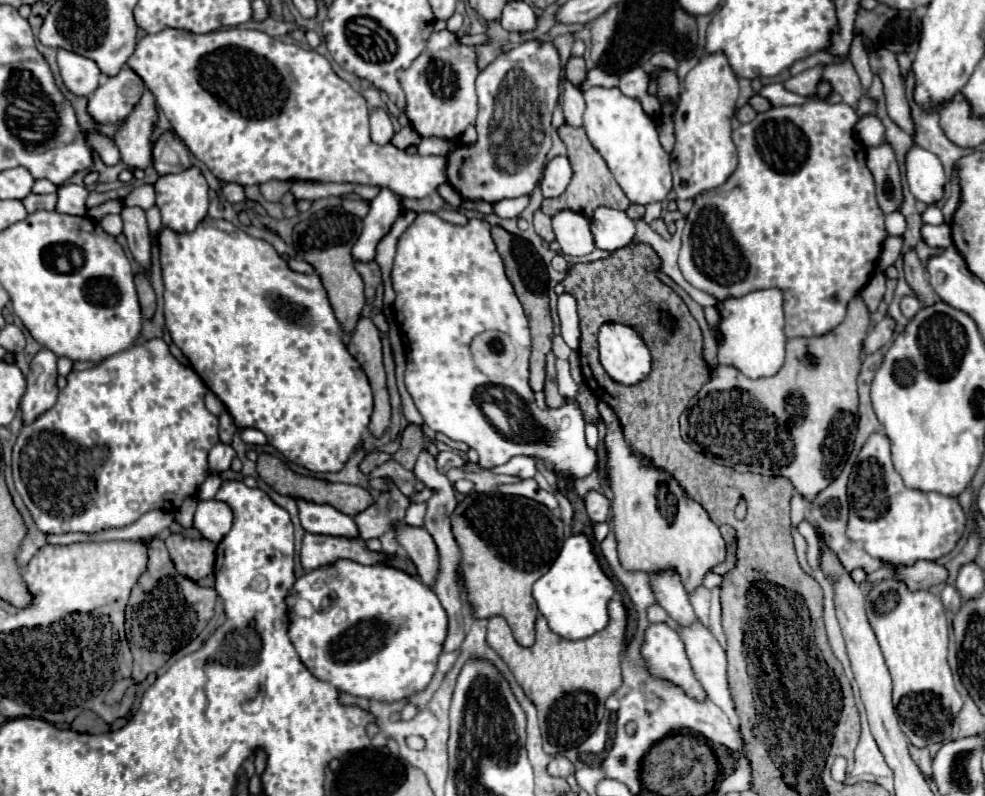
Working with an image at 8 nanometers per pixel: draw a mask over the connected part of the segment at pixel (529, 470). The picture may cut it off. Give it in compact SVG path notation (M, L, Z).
M514 456L508 464L496 466L496 474L512 474L518 478L532 478L536 474L536 460L528 456Z

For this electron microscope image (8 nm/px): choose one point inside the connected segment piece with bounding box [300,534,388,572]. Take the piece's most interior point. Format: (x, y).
(316, 550)

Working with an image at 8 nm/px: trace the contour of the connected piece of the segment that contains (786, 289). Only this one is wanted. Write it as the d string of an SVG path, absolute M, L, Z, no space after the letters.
M808 98L800 106L780 106L780 108L770 108L768 112L758 114L752 122L738 126L732 132L732 140L738 148L738 166L734 174L722 184L720 188L712 192L704 192L698 200L694 200L694 208L686 216L686 226L682 232L682 248L680 248L680 270L684 278L698 290L714 296L718 302L730 300L730 298L740 298L756 290L766 290L766 288L780 288L784 292L784 334L788 338L796 336L806 336L806 338L816 338L824 336L830 330L834 330L846 316L846 304L850 298L854 298L870 280L870 276L876 270L878 258L880 258L880 248L886 238L886 228L884 228L884 212L880 210L876 202L876 192L874 192L874 180L872 174L866 166L864 158L858 158L862 152L860 142L854 136L854 124L858 122L856 112L848 104L828 104L822 100L812 100Z

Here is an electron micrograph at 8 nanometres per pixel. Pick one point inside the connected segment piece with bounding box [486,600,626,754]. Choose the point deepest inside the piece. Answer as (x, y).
(568, 682)

